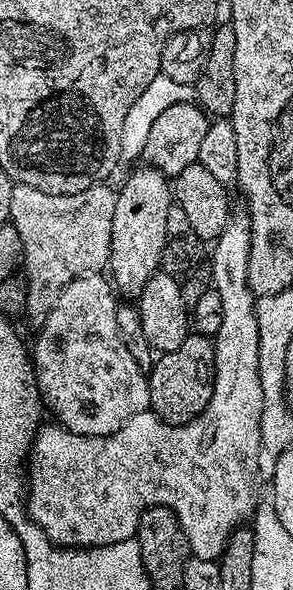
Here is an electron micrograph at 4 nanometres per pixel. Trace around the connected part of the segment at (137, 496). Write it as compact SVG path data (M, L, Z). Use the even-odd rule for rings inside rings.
M234 216L211 249L211 281L223 299L223 324L215 347L215 373L211 403L194 421L169 425L156 413L146 411L127 419L119 431L106 437L75 435L60 423L42 424L29 451L27 462L27 508L34 521L56 545L67 549L90 549L114 545L136 538L139 519L145 509L162 505L175 511L183 535L187 535L190 554L217 561L227 547L227 539L257 512L259 498L260 419L263 415L263 387L259 383L259 323L255 295L249 290L248 216Z

